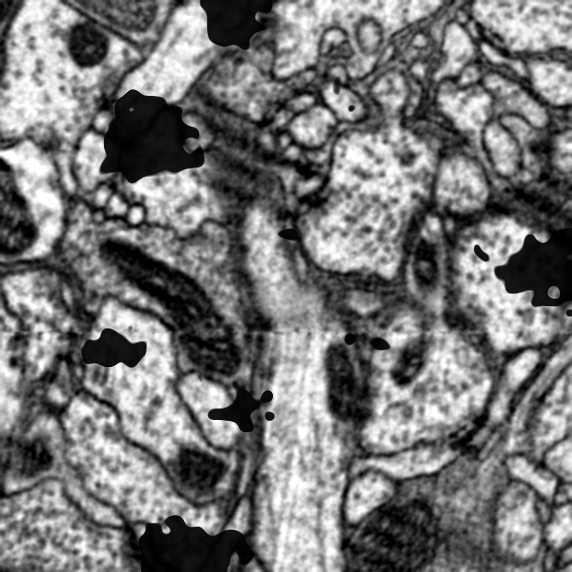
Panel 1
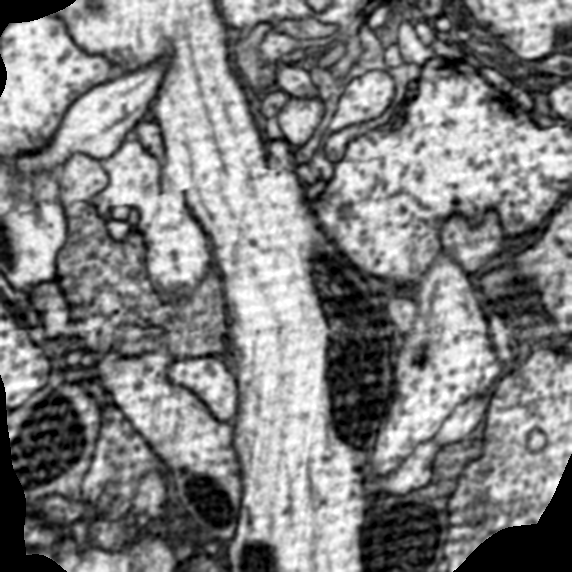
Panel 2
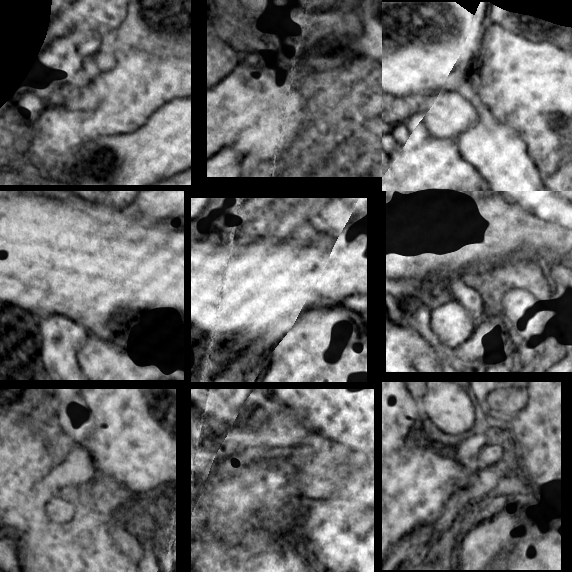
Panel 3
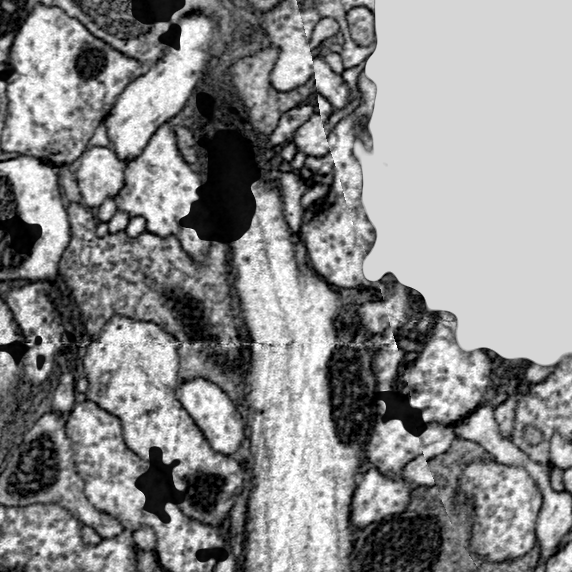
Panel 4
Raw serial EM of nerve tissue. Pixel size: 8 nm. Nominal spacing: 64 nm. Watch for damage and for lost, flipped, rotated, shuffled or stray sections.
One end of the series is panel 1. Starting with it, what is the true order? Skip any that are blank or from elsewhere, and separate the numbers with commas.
1, 4, 3, 2

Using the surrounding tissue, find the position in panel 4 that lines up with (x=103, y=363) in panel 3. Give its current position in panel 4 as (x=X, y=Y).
(x=391, y=450)

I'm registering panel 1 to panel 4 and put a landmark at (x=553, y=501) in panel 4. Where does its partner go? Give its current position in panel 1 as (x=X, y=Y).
(x=557, y=512)

